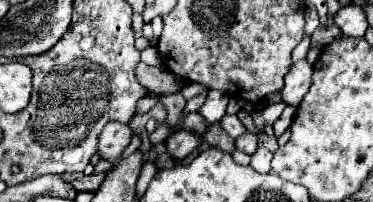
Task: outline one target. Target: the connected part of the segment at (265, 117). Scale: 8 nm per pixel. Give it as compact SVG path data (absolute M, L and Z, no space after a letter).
M275 103L275 105L267 105L265 107L265 111L261 111L261 113L253 113L253 117L255 117L255 125L257 127L265 127L265 125L273 125L277 119L279 119L279 115L281 115L281 111L283 111L286 107L286 104Z

